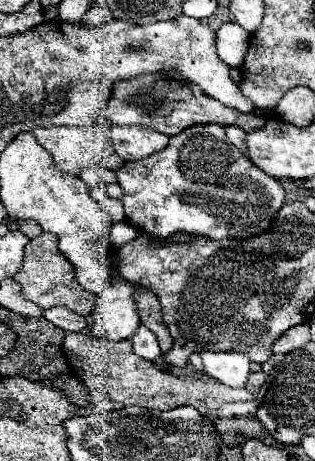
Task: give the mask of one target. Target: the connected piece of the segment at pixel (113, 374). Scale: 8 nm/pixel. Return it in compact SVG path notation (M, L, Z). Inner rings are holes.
M88 331L66 333L62 351L64 355L68 355L72 373L78 375L88 387L94 403L110 399L112 409L120 409L126 405L140 405L140 407L160 409L160 411L176 409L182 405L192 405L202 415L206 415L204 381L194 379L194 377L176 377L174 373L164 371L158 363L150 363L138 357L132 351L132 345L128 339L112 343L106 339L98 339L96 335L88 335Z

